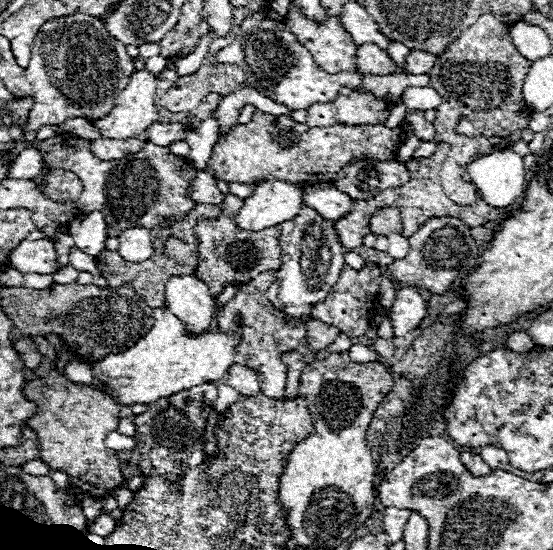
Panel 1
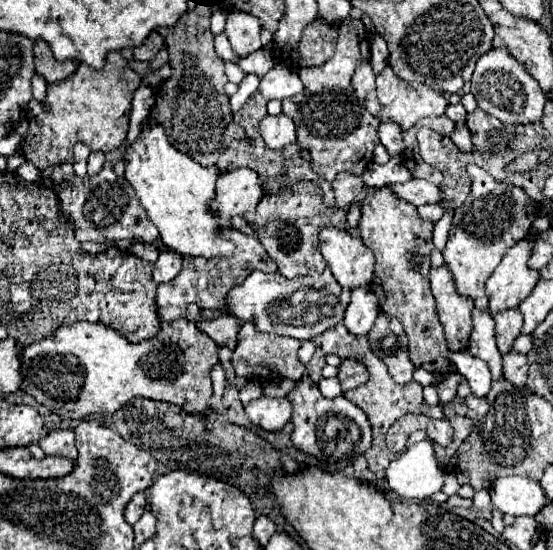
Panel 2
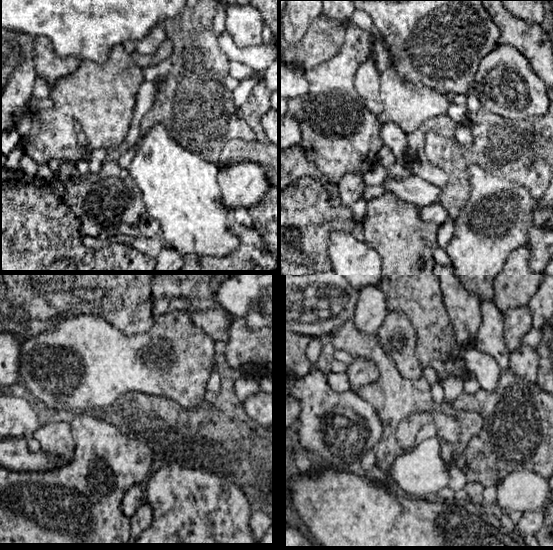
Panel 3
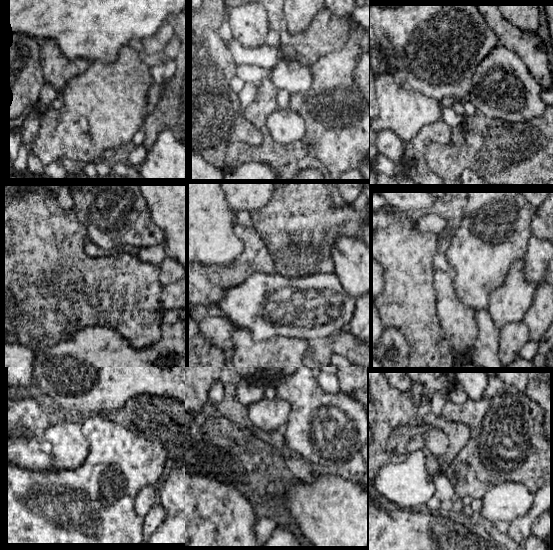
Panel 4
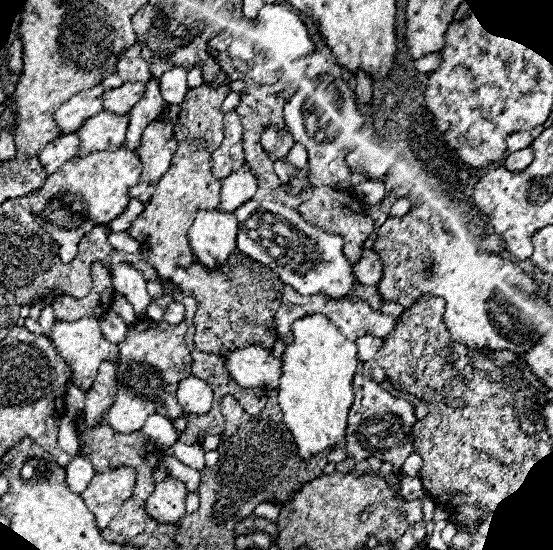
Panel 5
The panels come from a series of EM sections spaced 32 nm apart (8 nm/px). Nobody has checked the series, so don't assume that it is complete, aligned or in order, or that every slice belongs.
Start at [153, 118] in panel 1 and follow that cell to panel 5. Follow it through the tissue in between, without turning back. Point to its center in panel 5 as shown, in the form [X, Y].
[81, 344]

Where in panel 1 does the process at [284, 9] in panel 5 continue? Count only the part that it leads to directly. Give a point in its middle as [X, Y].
[499, 176]

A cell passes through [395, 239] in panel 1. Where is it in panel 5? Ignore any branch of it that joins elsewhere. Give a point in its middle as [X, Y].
[297, 156]

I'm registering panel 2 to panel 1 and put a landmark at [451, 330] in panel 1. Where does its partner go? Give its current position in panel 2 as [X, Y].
[259, 457]

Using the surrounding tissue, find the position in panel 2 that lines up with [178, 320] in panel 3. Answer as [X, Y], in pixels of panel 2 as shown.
[183, 328]

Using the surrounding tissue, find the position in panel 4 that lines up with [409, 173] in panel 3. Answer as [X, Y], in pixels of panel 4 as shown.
[406, 179]

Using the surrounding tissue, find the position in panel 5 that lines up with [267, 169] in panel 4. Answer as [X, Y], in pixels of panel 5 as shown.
[236, 371]

